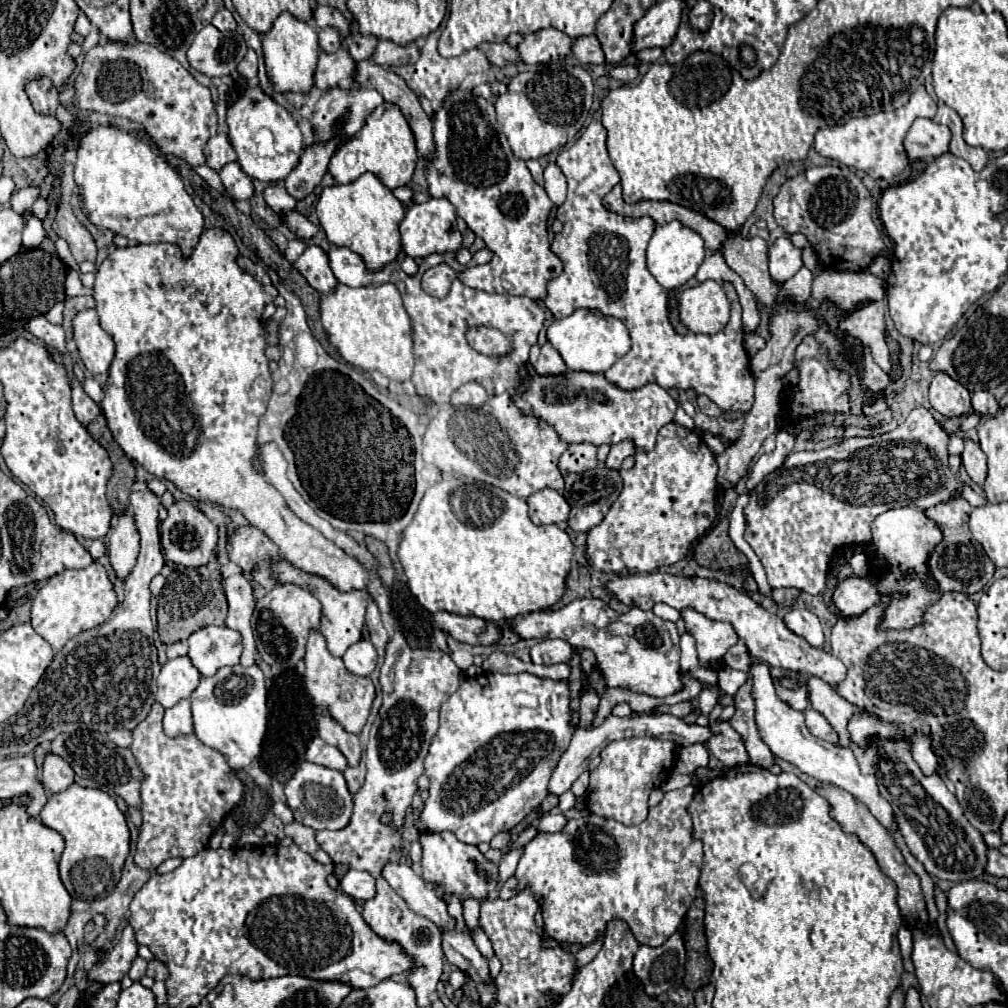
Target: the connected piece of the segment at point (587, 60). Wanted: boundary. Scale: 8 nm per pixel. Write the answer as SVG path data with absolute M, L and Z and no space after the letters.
M595 35L577 37L573 41L573 55L583 65L599 65L599 63L605 63L605 55L603 55L601 43L599 43L599 39Z

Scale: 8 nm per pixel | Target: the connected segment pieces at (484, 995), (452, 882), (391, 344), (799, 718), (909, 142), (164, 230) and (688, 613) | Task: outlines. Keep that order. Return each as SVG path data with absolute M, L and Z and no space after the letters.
M443 897L447 901L449 915L455 919L455 929L443 933L443 953L449 963L457 965L461 971L467 971L469 977L477 983L477 991L481 995L481 1005L491 1007L491 1001L497 997L495 985L487 985L487 959L477 951L473 939L469 937L465 923L463 923L463 909L461 901L453 897Z
M449 831L443 833L421 833L419 835L423 847L421 873L425 883L433 883L443 889L443 895L455 895L461 901L467 897L483 901L489 891L493 891L499 883L499 867L493 861L487 861L485 855L475 847L457 841L457 837Z
M385 283L381 287L347 287L347 285L337 285L337 291L331 295L321 297L321 323L325 331L329 333L329 341L337 347L341 357L353 365L359 367L367 373L371 371L381 371L385 377L391 381L407 381L411 379L413 373L413 321L407 315L401 295L393 283Z
M765 663L751 665L747 671L735 671L731 667L721 667L719 669L719 689L727 695L735 695L739 691L739 687L747 683L747 679L753 681L751 697L755 701L755 723L757 723L759 735L767 743L767 747L773 751L773 755L783 759L783 761L793 763L803 773L807 773L807 775L811 775L811 777L815 777L823 783L831 783L831 785L837 785L845 791L849 791L853 797L857 797L861 803L867 805L867 809L873 813L873 817L883 827L887 827L889 831L895 831L897 823L893 823L893 811L891 811L889 803L885 803L885 799L881 799L881 795L877 791L875 777L873 775L863 775L859 771L857 759L855 759L851 749L843 749L839 745L827 743L827 741L817 739L815 735L811 735L811 731L805 727L803 713L791 709L787 703L783 703L777 697L771 675L769 675L769 667Z
M915 119L907 137L905 149L909 159L923 159L923 157L939 157L949 153L951 131L947 125L939 125L931 119Z
M99 125L93 127L81 141L81 147L77 151L77 163L75 163L75 183L81 189L81 209L87 215L87 219L97 225L113 231L115 235L123 235L129 241L135 243L175 243L181 247L183 259L187 259L201 233L205 231L203 215L195 207L191 195L185 191L185 185L177 171L167 165L167 161L147 143L141 139L115 129L111 125Z
M683 609L681 617L687 625L687 631L697 639L701 667L707 667L709 661L721 663L725 651L737 643L737 633L733 631L731 623L707 619L705 615L693 609Z

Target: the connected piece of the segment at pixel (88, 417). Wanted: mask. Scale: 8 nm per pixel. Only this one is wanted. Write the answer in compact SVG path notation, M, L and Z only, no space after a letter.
M73 379L73 399L75 399L75 401L73 401L75 417L77 417L83 425L89 425L89 423L101 413L99 405L93 403L93 401L85 395L85 391L83 391L83 387L79 385L77 379Z

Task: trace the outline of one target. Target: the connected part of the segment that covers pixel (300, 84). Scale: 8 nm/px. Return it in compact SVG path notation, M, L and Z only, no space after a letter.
M281 13L273 29L263 35L263 57L265 57L265 69L267 77L273 83L273 89L277 93L309 93L315 85L315 67L319 59L319 43L317 43L317 33L313 31L311 25L295 19L291 13Z

